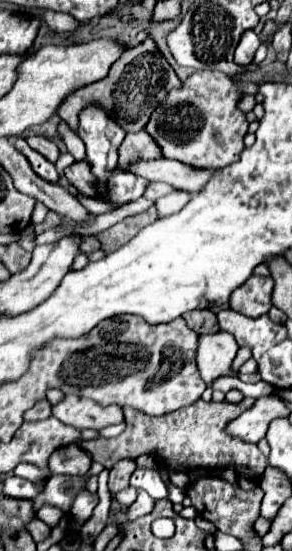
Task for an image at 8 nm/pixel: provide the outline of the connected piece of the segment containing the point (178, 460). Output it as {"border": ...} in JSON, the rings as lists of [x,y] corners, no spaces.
{"border":[[[243,398],[239,404],[229,402],[203,402],[197,400],[193,406],[187,406],[183,410],[165,414],[165,416],[147,416],[135,408],[123,406],[125,416],[125,430],[117,438],[95,438],[95,440],[79,440],[79,446],[97,462],[101,462],[105,468],[111,468],[115,462],[123,458],[137,458],[141,454],[151,454],[155,458],[163,458],[165,466],[187,472],[197,468],[235,468],[239,476],[257,480],[265,468],[267,458],[259,452],[257,444],[247,444],[239,438],[233,438],[225,432],[225,426],[231,418],[237,418],[245,410],[253,406],[253,398]]]}

